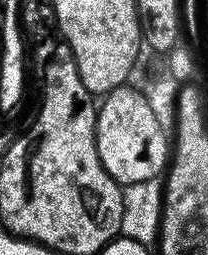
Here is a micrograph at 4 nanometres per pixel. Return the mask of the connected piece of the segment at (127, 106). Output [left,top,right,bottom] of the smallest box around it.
[95,86,169,186]

